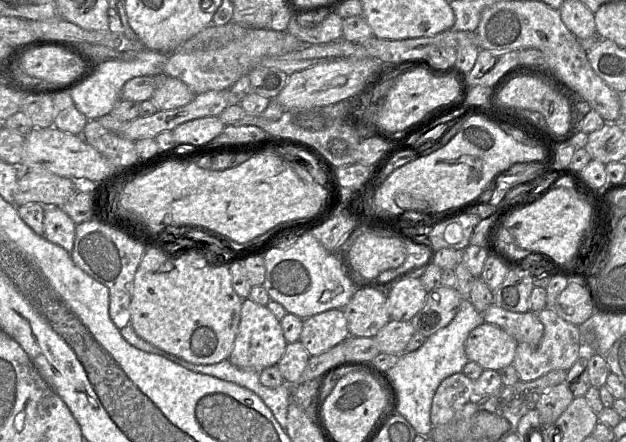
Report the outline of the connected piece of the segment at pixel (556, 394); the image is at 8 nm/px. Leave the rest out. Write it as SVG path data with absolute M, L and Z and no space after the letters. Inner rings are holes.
M565 382L547 388L535 405L540 421L543 424L554 423L573 399L574 396Z

